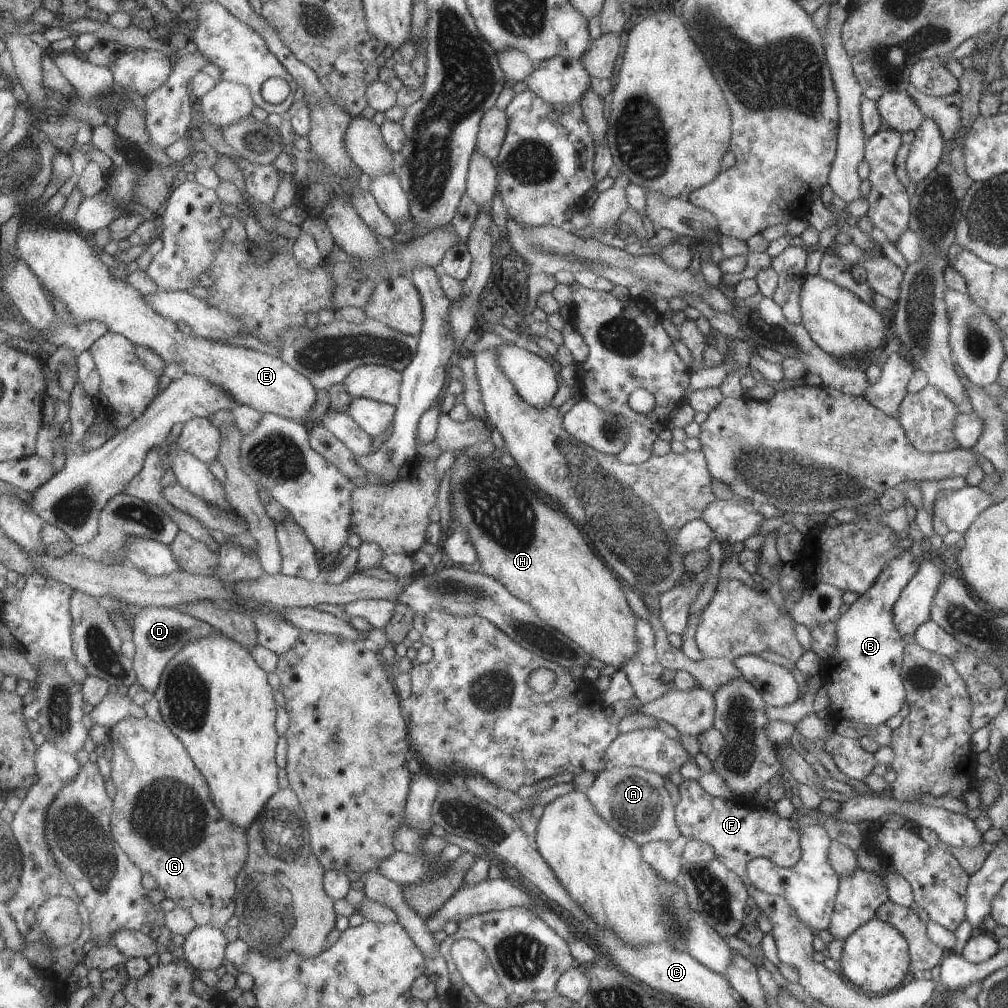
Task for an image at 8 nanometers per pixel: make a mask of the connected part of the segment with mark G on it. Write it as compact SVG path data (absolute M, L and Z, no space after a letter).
M130 716L114 724L110 730L110 742L113 750L111 768L113 784L117 790L112 814L113 838L116 838L119 846L132 858L134 863L137 863L138 867L141 867L143 872L149 872L155 878L159 888L165 892L165 896L171 898L177 906L188 910L196 918L199 925L211 925L218 929L223 928L237 914L236 880L241 870L248 864L248 856L250 855L249 840L247 840L248 831L234 825L224 817L221 810L217 810L217 806L215 806L215 802L211 798L211 792L209 792L208 779L195 766L193 757L190 752L187 752L187 747L183 744L183 741L165 723L155 722L149 716L144 719Z

